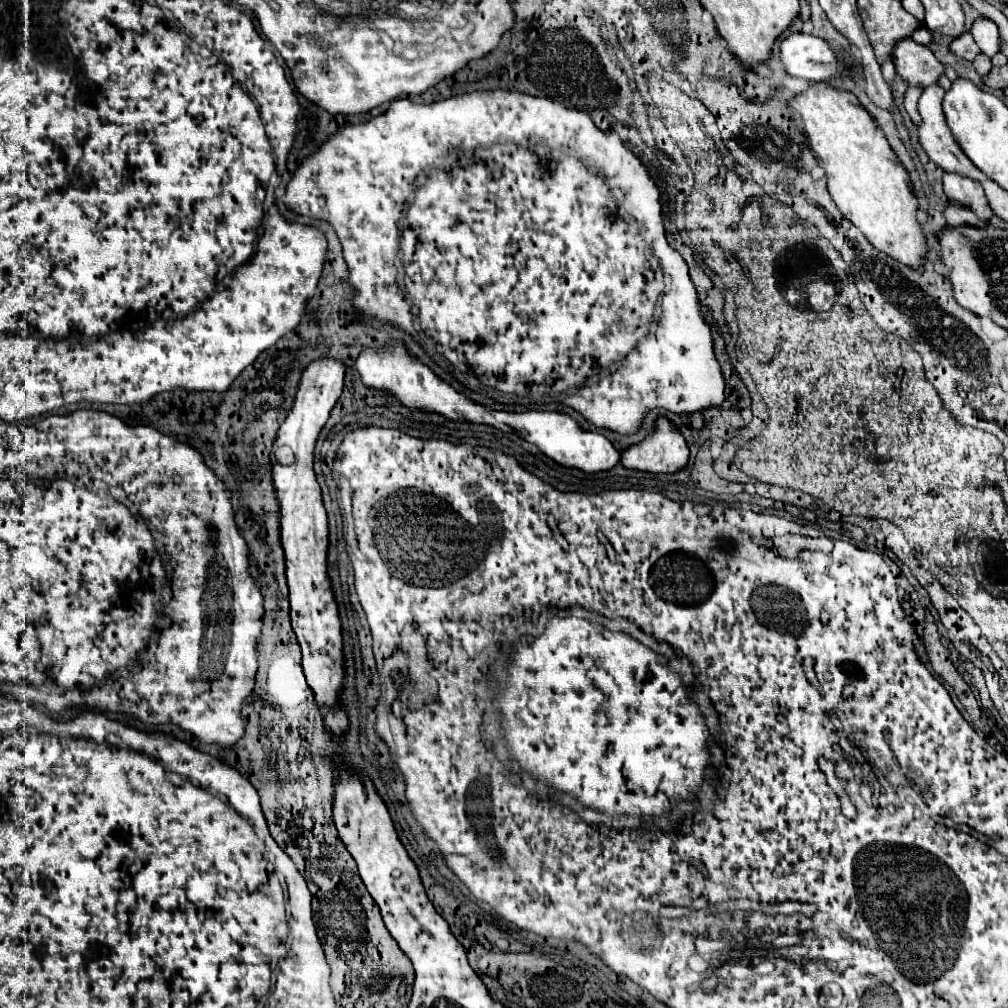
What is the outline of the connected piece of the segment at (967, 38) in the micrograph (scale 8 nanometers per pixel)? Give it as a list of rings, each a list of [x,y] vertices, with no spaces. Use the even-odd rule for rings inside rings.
[[[967,31],[961,37],[953,39],[953,43],[949,45],[949,49],[951,49],[953,55],[957,55],[961,59],[967,59],[967,61],[973,61],[977,57],[977,53],[981,53],[979,47],[977,47],[977,43],[973,41],[971,33],[967,33]]]

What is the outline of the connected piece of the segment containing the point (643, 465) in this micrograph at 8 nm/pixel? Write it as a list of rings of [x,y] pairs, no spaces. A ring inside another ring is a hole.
[[[665,417],[657,421],[657,431],[643,443],[629,447],[621,455],[627,469],[647,473],[677,473],[689,463],[689,447],[683,435]]]

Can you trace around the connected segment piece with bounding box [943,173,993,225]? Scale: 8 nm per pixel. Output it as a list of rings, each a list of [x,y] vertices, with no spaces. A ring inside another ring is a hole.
[[[945,173],[943,175],[943,189],[949,199],[955,199],[961,205],[969,207],[983,225],[989,223],[989,219],[993,217],[993,211],[985,199],[985,193],[983,193],[983,187],[979,181],[961,177],[957,173]]]

